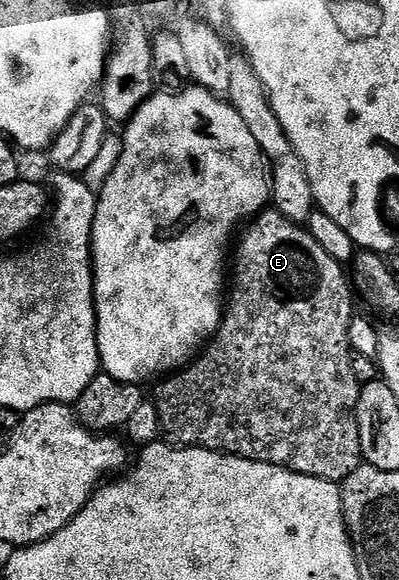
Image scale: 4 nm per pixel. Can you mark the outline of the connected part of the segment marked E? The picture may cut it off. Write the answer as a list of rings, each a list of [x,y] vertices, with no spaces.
[[[263,210],[245,225],[246,233],[238,244],[238,257],[232,260],[232,287],[228,292],[228,303],[224,308],[222,325],[212,339],[202,349],[200,355],[189,366],[167,375],[162,385],[155,390],[152,403],[159,412],[161,435],[165,443],[179,448],[207,448],[213,452],[227,452],[229,456],[239,456],[245,460],[259,460],[265,464],[275,464],[305,476],[315,476],[325,480],[341,482],[364,463],[358,429],[358,399],[362,393],[356,374],[352,374],[352,353],[348,330],[354,321],[355,293],[347,269],[332,254],[320,247],[320,242],[312,238],[309,227],[284,218],[276,210]]]

